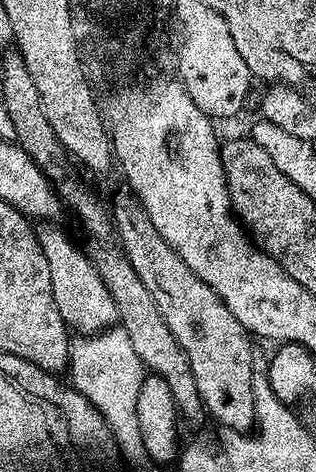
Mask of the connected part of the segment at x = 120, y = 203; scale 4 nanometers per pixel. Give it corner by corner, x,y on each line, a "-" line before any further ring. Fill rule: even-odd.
124,194
111,203
111,218
117,237
121,240
127,261
131,261
131,269
139,273
139,281
143,281
143,285
147,285
147,293
155,297
155,305
159,305
159,313
163,313
167,321
167,329
171,329
181,352
187,357
206,412
214,415
229,431
252,432
255,427
254,340
245,327
235,321
235,313
227,309
215,289
191,273
179,253
175,253
171,245
159,237
159,229
151,225
151,217
147,217
141,202
132,194

